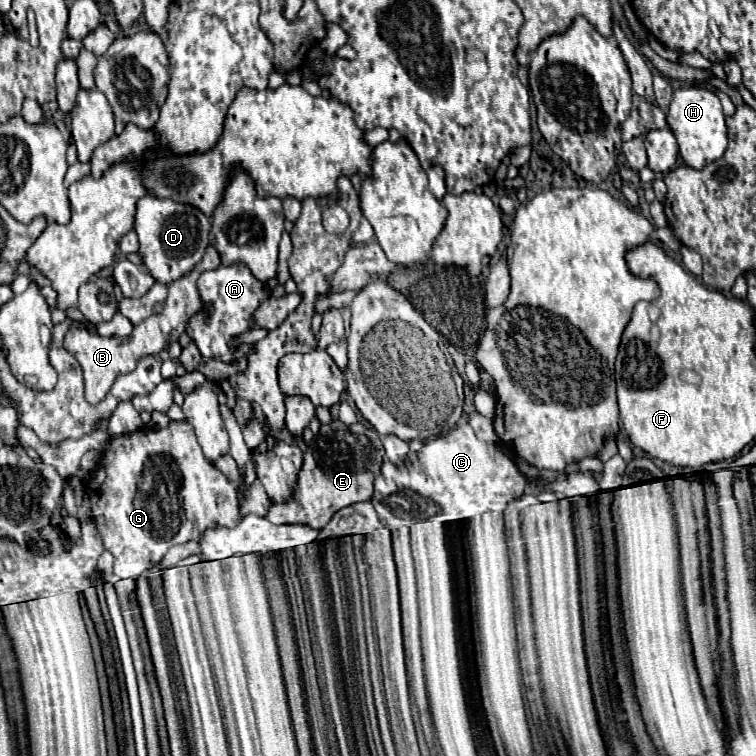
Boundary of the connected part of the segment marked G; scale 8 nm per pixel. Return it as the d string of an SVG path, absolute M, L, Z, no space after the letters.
M170 421L168 427L158 431L138 429L112 437L86 483L86 493L90 497L90 519L98 527L104 549L114 555L114 575L120 579L140 577L146 569L158 565L172 545L200 541L202 533L212 527L236 527L240 517L236 487L204 457L188 421Z

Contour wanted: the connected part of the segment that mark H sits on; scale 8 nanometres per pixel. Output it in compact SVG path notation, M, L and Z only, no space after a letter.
M680 87L674 91L674 97L668 107L668 127L678 139L680 155L684 163L692 169L702 169L708 163L714 163L720 159L726 151L728 137L726 137L726 125L724 125L724 113L720 99L702 87Z

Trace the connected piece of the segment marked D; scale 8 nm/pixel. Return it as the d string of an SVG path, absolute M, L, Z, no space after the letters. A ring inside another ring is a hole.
M144 195L136 203L134 231L138 235L138 255L142 257L148 273L156 283L170 285L182 275L190 273L194 265L202 259L204 249L210 245L210 219L196 207L182 203L172 203L170 199L156 199Z

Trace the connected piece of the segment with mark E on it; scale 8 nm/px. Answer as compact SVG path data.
M342 421L322 425L304 453L302 479L308 481L302 481L302 485L296 487L294 501L290 499L288 503L270 503L270 509L266 513L268 521L276 525L308 523L310 527L322 529L336 511L358 501L368 501L372 497L372 483L376 477L374 469L380 469L382 455L382 443L372 427L366 427L362 423L344 425Z

